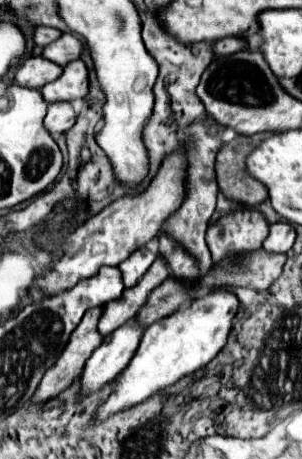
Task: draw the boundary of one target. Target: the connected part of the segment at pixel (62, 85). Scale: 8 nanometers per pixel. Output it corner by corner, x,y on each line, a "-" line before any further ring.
71,61
63,67
63,73
55,79
49,81
47,85
43,85
39,89
41,97
47,103
53,101
73,101
73,99
81,99
87,95
87,69
83,65
83,61

